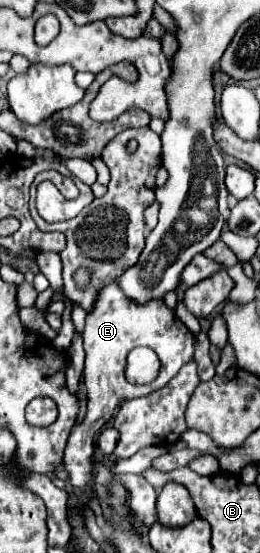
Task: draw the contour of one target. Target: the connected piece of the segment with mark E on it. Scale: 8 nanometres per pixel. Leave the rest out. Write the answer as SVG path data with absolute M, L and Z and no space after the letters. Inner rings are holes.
M108 285L102 289L96 307L92 309L92 313L88 313L86 317L86 329L84 329L84 351L86 351L86 367L84 367L84 383L88 389L88 411L82 423L78 423L66 443L64 449L64 469L68 473L68 481L72 487L84 489L92 483L94 479L94 451L96 451L96 433L112 419L114 409L120 405L120 399L134 399L134 397L142 397L148 395L160 387L164 387L178 371L184 363L188 363L194 355L194 335L188 331L188 327L174 315L174 311L170 307L166 307L166 303L162 299L150 299L148 303L136 303L132 299L128 299L120 287L116 285ZM136 345L146 345L150 349L156 351L158 359L160 359L160 373L154 379L154 383L146 383L146 385L132 385L128 383L124 371L126 371L126 357L128 353L136 347Z

